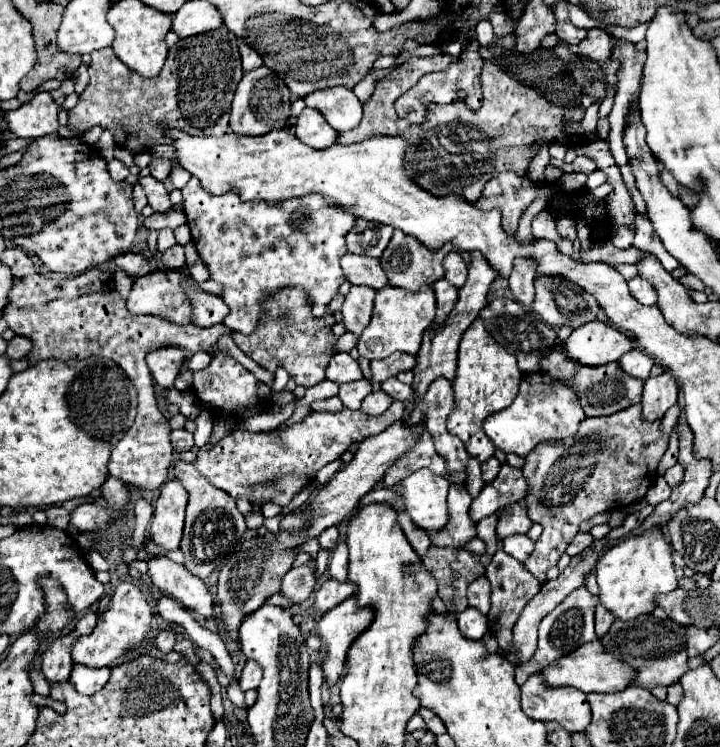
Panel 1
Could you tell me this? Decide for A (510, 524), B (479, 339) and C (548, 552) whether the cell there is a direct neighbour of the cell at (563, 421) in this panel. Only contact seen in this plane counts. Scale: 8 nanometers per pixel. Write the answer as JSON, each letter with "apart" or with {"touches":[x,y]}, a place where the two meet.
{"A":"apart","B":{"touches":[499,410]},"C":{"touches":[559,438]}}

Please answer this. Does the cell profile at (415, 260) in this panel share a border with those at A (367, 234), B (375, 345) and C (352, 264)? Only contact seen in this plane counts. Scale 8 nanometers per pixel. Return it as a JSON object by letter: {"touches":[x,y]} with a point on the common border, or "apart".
{"A":{"touches":[386,245]},"B":{"touches":[406,288]},"C":{"touches":[383,271]}}

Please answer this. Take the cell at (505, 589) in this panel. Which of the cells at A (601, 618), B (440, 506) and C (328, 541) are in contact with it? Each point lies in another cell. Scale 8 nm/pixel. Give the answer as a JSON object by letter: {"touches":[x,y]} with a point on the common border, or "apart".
{"A":"apart","B":"apart","C":"apart"}

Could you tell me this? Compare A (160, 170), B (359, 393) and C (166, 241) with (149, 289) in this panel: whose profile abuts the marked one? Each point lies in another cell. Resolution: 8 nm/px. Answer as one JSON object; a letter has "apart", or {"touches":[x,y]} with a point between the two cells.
{"A":"apart","B":"apart","C":"apart"}

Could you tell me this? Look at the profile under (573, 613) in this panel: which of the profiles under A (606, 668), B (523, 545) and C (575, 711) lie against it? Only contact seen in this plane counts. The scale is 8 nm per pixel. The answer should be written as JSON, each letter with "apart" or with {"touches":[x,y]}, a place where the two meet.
{"A":{"touches":[567,653]},"B":"apart","C":{"touches":[528,677]}}

